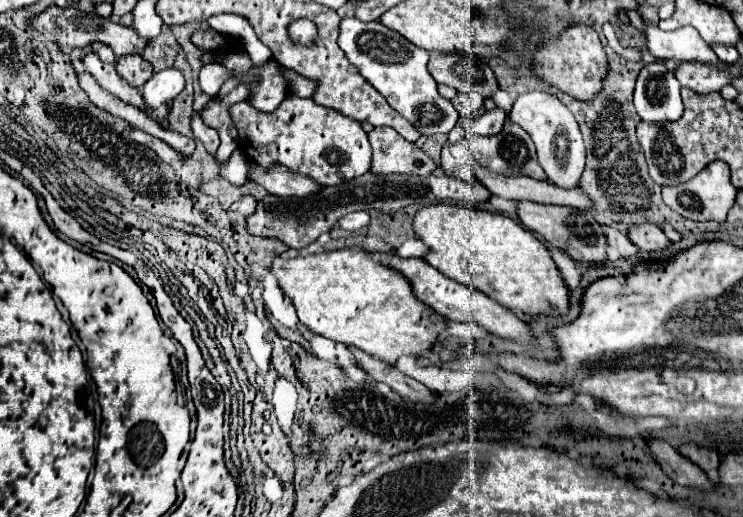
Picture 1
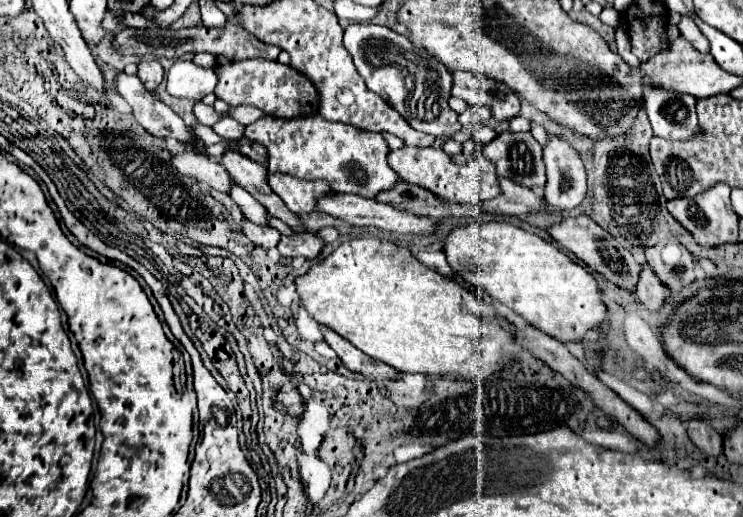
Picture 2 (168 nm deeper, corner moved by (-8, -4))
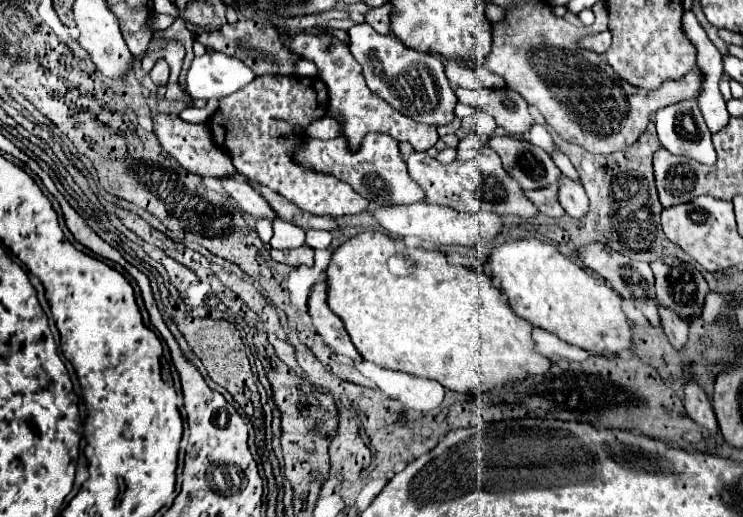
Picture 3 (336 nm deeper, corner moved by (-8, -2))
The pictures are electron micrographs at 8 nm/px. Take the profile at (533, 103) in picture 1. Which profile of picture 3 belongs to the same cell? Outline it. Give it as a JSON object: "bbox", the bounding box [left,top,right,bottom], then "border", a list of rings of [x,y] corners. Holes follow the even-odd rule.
{"bbox":[560,175,588,219],"border":[[[564,175],[560,177],[560,183],[560,205],[570,217],[582,219],[588,213],[588,197],[584,193],[584,187]]]}

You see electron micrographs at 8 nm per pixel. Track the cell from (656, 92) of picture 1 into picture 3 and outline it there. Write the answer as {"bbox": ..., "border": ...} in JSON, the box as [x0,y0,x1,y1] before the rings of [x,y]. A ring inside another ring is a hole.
{"bbox":[656,99,716,165],"border":[[[686,99],[686,101],[660,109],[656,113],[656,129],[658,129],[662,147],[668,149],[670,153],[696,159],[698,163],[704,163],[704,165],[716,163],[716,151],[712,147],[712,133],[708,131],[706,123],[702,119],[702,113],[698,109],[698,103],[694,99]]]}

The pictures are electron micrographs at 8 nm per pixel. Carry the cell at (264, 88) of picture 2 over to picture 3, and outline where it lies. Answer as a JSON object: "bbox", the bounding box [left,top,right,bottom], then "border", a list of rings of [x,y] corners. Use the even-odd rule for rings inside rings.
{"bbox":[208,75,370,217],"border":[[[262,75],[256,77],[252,83],[242,87],[240,91],[222,97],[218,111],[208,121],[210,133],[214,143],[226,151],[236,167],[238,173],[242,173],[250,181],[258,181],[260,185],[284,195],[288,201],[298,205],[300,209],[314,213],[314,215],[330,215],[330,217],[342,217],[342,215],[358,215],[368,209],[370,201],[364,199],[360,193],[356,193],[348,183],[326,175],[316,173],[312,169],[302,167],[294,155],[304,143],[302,131],[328,111],[328,91],[324,87],[324,81],[318,77],[284,77],[284,75]]]}

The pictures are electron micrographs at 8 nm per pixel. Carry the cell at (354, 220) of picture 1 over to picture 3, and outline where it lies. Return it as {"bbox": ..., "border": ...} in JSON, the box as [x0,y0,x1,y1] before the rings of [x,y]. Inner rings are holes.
{"bbox":[306,229,332,249],"border":[[[314,229],[306,231],[306,245],[312,249],[328,249],[330,241],[332,235],[328,231],[314,231]]]}

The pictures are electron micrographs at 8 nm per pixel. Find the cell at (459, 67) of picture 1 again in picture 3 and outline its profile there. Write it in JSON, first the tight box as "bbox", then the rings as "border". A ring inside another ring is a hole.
{"bbox":[456,89,534,135],"border":[[[456,89],[458,101],[492,115],[508,135],[524,135],[534,125],[528,103],[512,89]]]}

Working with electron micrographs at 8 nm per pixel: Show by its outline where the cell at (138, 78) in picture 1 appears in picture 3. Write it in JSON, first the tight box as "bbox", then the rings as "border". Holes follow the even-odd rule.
{"bbox":[150,59,170,85],"border":[[[158,59],[156,65],[154,65],[154,69],[150,71],[150,77],[152,77],[152,81],[154,81],[156,85],[166,85],[166,83],[168,83],[168,77],[170,77],[170,67],[168,67],[168,63],[166,63],[164,59]]]}

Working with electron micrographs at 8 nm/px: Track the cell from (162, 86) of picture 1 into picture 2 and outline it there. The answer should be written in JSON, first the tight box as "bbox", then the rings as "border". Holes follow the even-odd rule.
{"bbox":[166,61,216,101],"border":[[[176,61],[166,73],[166,89],[172,97],[192,101],[204,99],[216,87],[216,71],[194,65],[192,61]]]}

